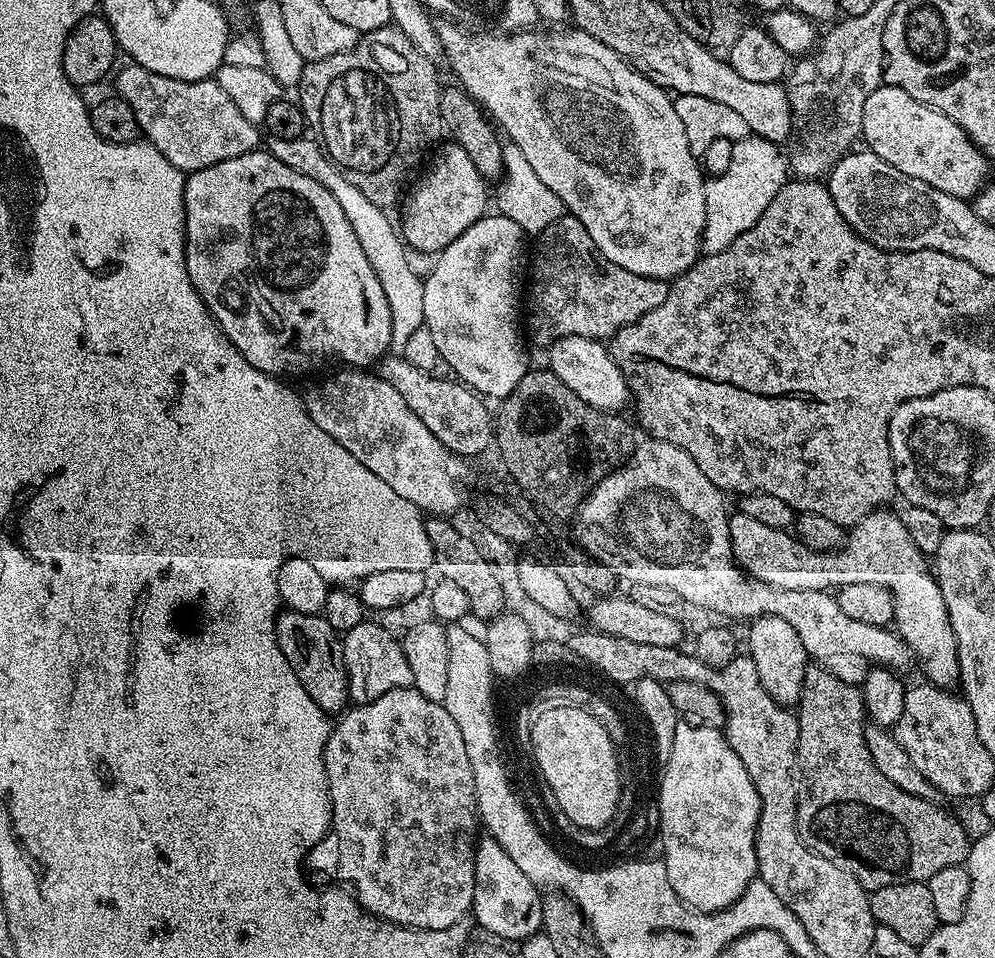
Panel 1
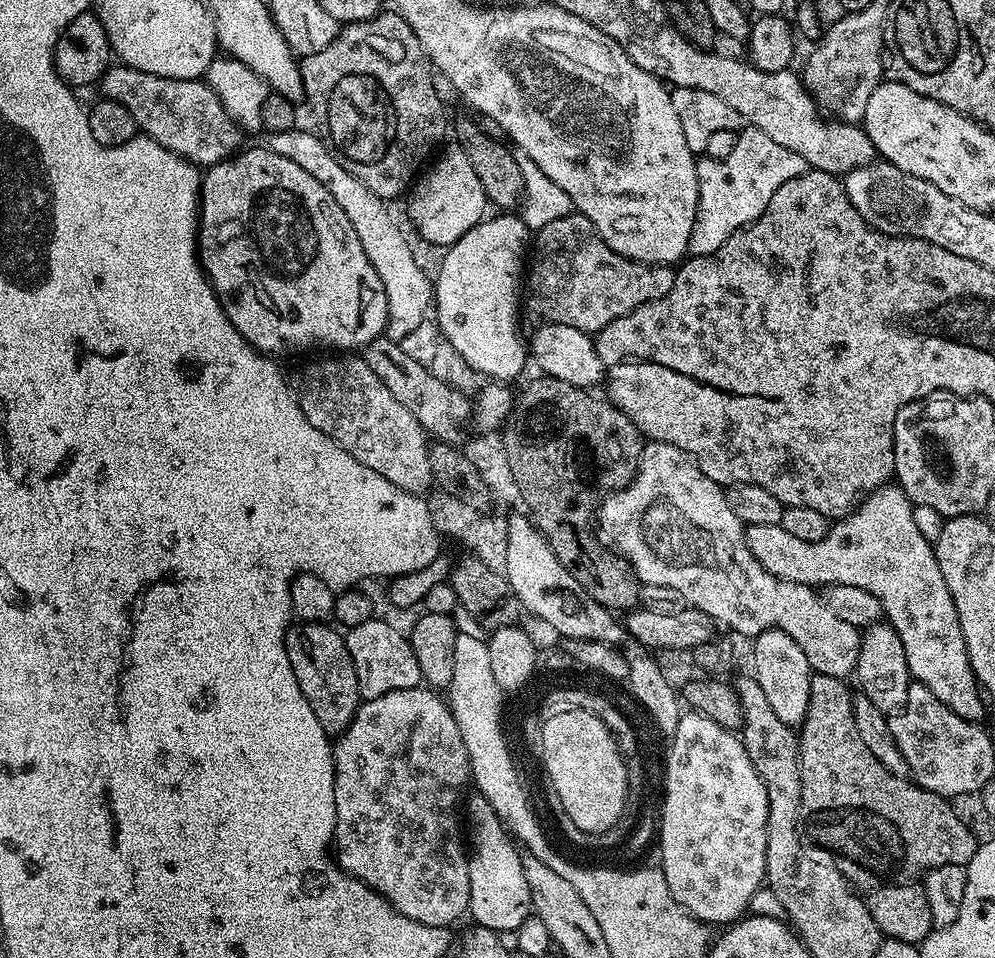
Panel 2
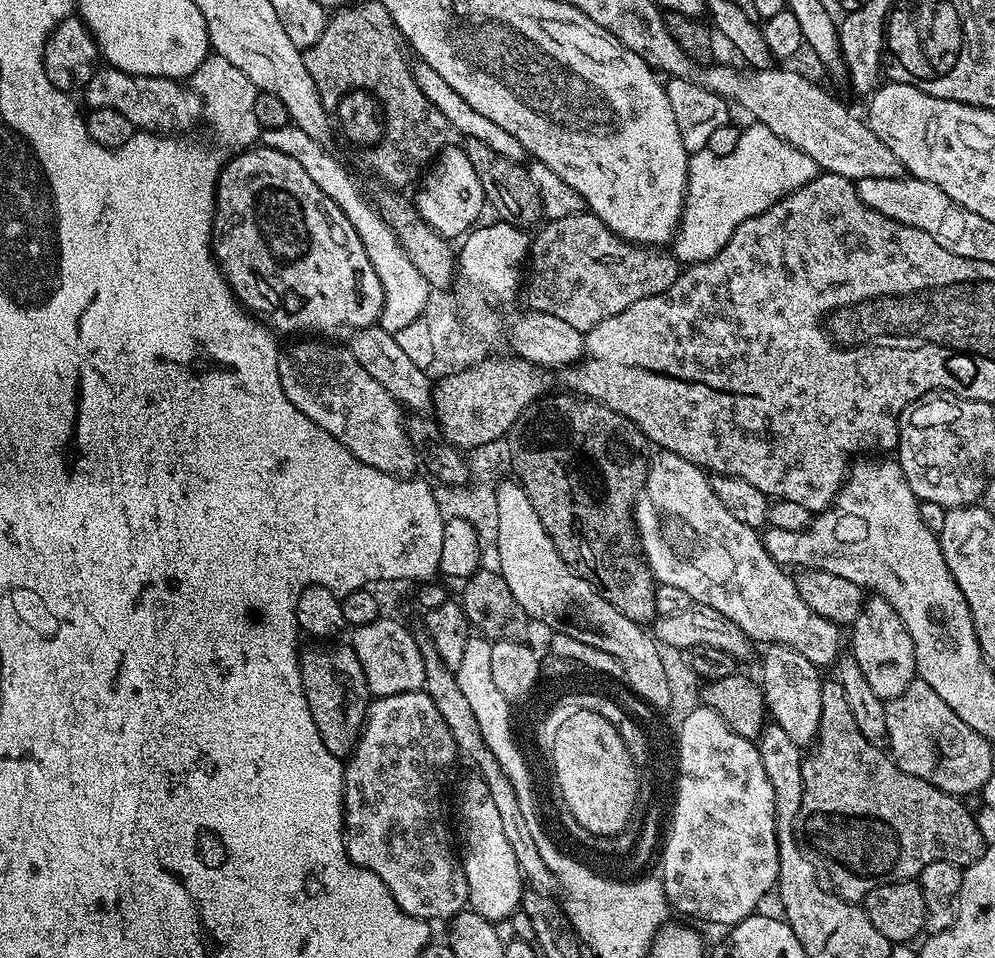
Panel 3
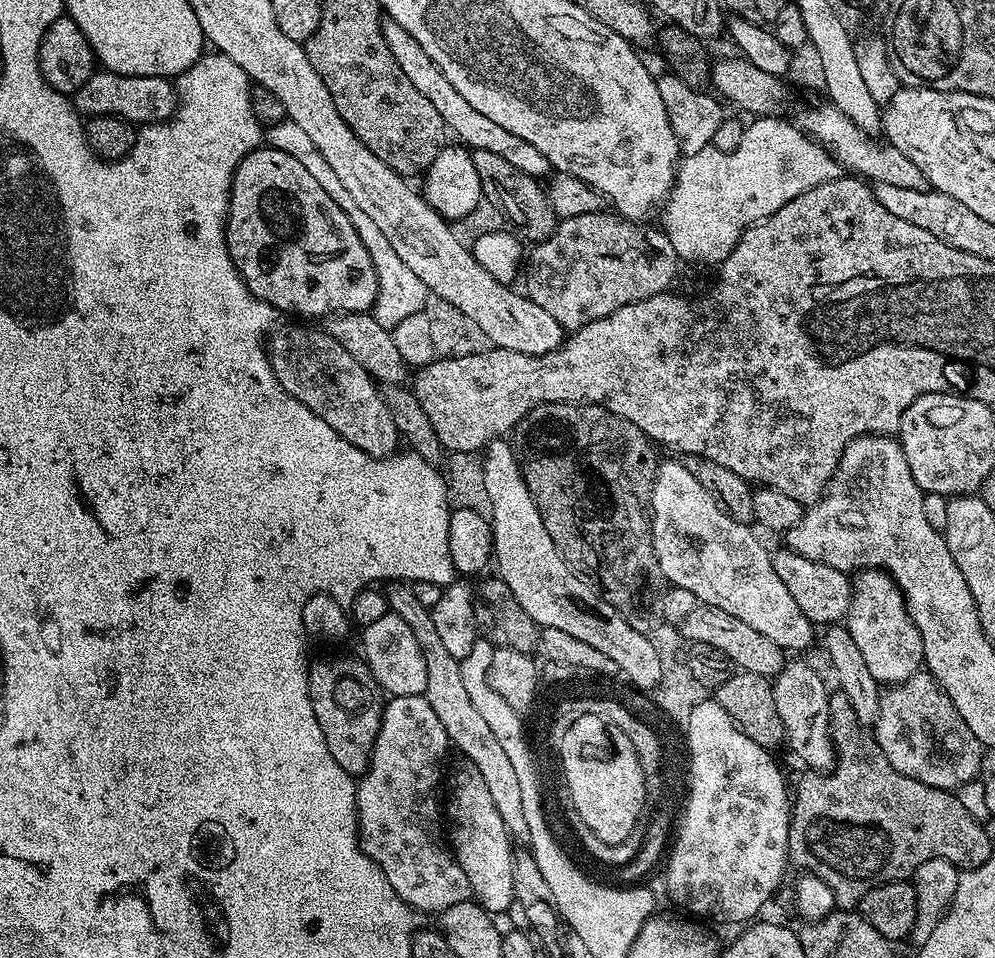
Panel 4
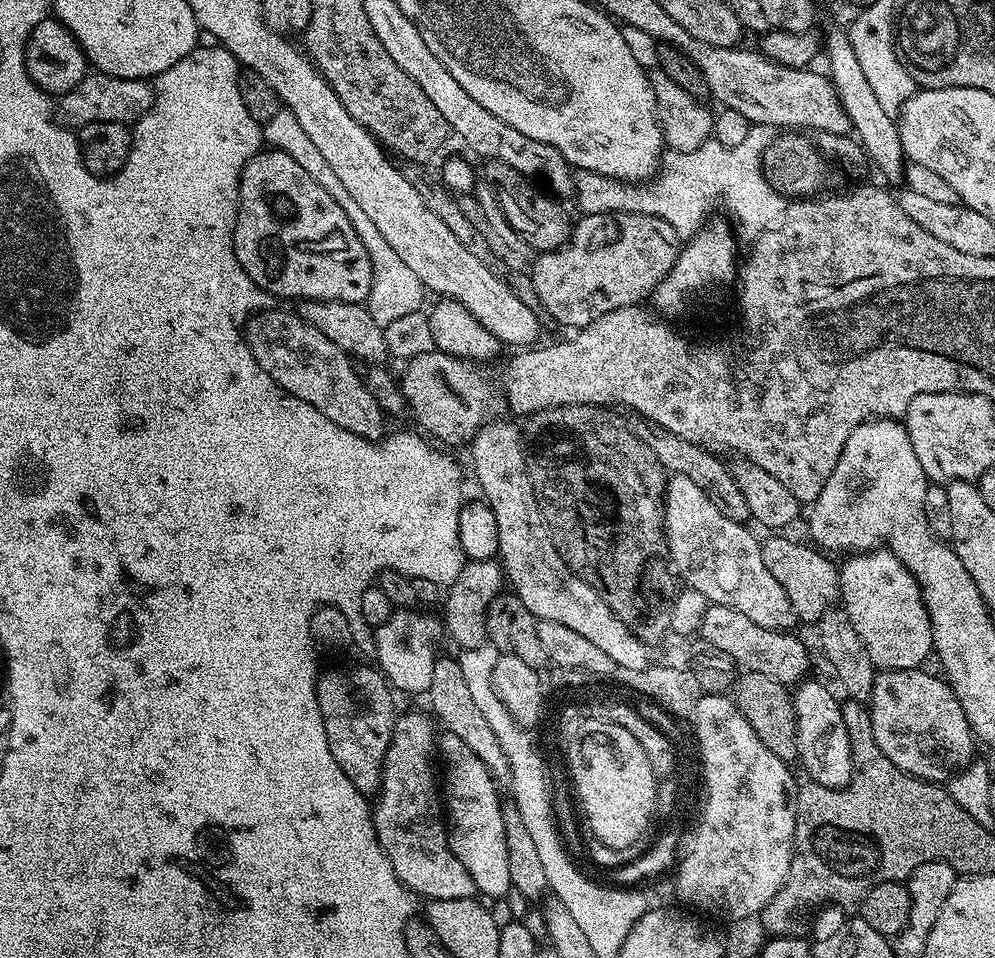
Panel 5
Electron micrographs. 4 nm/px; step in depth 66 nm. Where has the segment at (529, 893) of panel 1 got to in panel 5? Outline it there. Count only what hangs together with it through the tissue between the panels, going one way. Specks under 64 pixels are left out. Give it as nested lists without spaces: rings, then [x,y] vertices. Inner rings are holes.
[[[439,733],[438,756],[444,759],[442,796],[446,801],[446,827],[454,858],[466,866],[466,874],[474,878],[474,886],[481,897],[511,893],[513,887],[510,861],[506,858],[506,826],[502,822],[504,804],[496,789],[499,788],[497,781],[493,780],[490,770],[486,770],[482,758],[478,758],[478,754],[474,754],[474,750],[470,750],[470,746],[454,734]]]

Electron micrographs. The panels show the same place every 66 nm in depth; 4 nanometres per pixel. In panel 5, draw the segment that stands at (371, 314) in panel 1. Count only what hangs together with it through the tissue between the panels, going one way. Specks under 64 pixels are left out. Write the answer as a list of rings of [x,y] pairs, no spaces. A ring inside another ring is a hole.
[[[261,150],[246,162],[240,175],[240,213],[236,216],[232,245],[238,262],[242,262],[242,270],[246,270],[253,282],[273,298],[285,296],[296,302],[337,300],[364,304],[370,294],[370,258],[350,218],[346,218],[342,206],[338,206],[338,202],[334,202],[334,198],[330,198],[330,194],[326,194],[326,190],[322,190],[322,186],[285,152]]]

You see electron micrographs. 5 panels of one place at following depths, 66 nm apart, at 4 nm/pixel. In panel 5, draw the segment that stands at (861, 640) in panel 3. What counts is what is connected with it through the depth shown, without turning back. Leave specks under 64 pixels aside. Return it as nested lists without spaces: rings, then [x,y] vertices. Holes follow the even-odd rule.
[[[881,546],[870,552],[858,552],[847,557],[843,565],[839,565],[840,594],[839,603],[844,613],[850,618],[854,630],[858,630],[858,638],[862,638],[862,646],[866,654],[870,654],[870,662],[878,670],[906,670],[919,668],[927,656],[933,655],[932,627],[924,599],[920,593],[918,582],[906,570],[906,566],[887,548]]]

